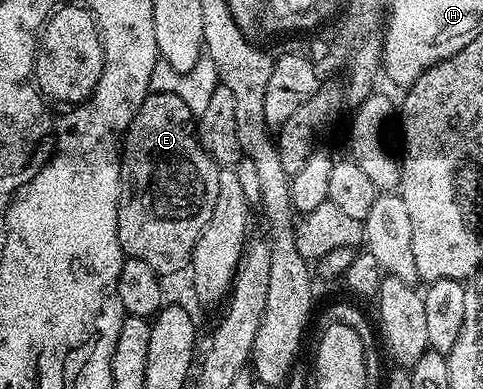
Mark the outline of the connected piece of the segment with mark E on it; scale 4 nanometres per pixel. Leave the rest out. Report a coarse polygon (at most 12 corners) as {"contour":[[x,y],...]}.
{"contour":[[148,93],[121,143],[117,236],[184,273],[219,171],[191,110]]}

